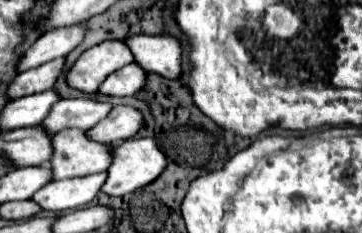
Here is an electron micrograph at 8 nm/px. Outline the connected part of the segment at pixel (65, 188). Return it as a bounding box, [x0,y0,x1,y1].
[31,172,105,212]

